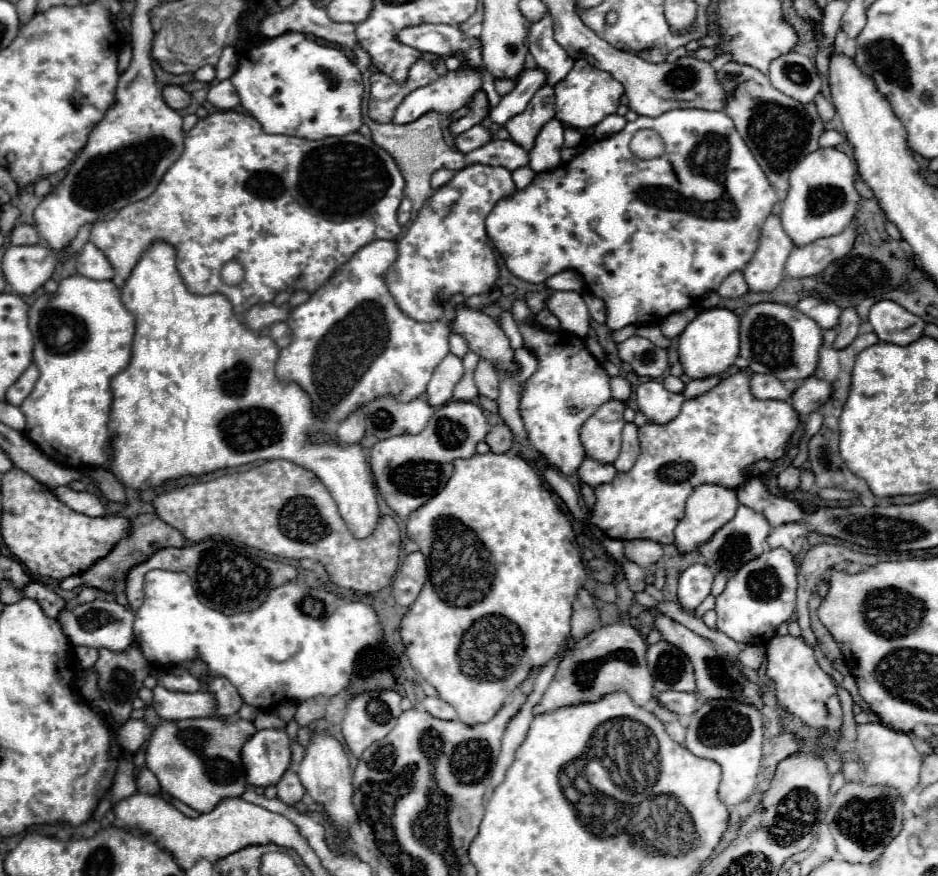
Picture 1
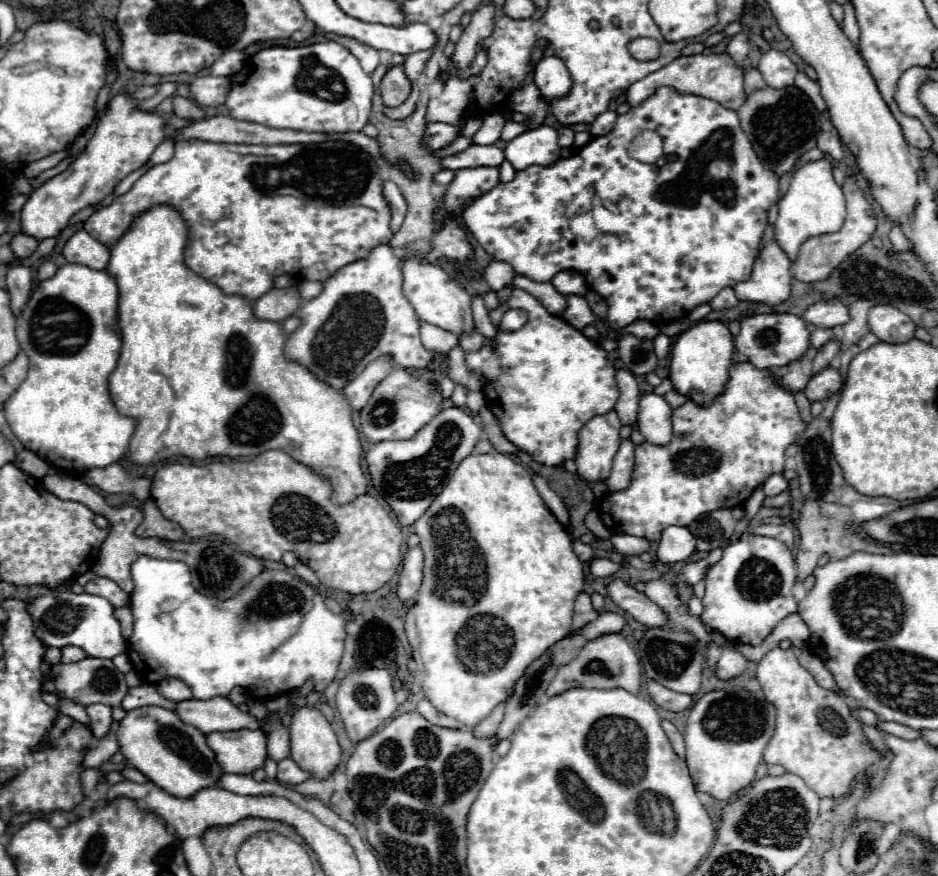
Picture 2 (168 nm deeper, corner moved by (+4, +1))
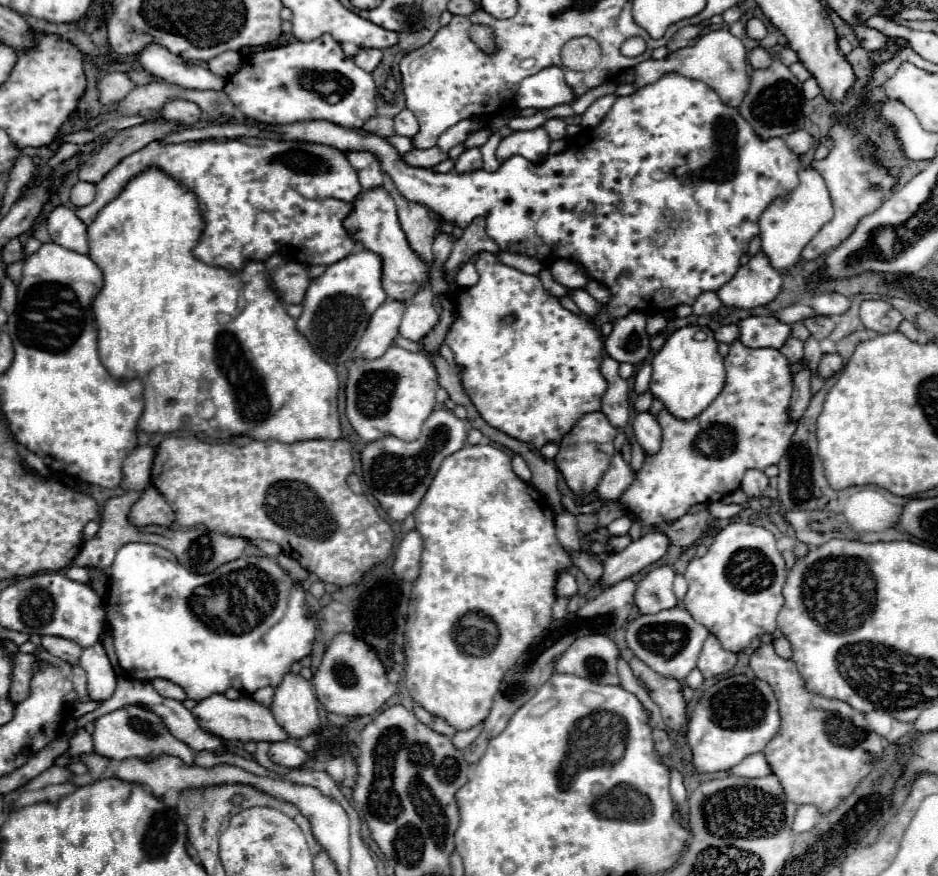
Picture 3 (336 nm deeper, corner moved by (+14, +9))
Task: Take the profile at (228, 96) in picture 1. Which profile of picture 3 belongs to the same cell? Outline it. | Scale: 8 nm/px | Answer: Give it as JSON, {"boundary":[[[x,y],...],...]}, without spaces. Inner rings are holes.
{"boundary":[[[157,44],[147,46],[139,54],[139,62],[149,74],[153,74],[169,84],[177,84],[181,88],[223,90],[223,86],[225,86],[225,78],[213,74],[209,68],[185,62],[181,56],[171,54],[167,48],[157,46]]]}

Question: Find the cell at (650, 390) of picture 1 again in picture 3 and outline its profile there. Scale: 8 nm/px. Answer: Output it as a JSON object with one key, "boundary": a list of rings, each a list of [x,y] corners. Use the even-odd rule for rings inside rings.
{"boundary":[[[639,412],[633,420],[633,430],[635,430],[635,438],[641,444],[641,448],[647,454],[653,454],[659,450],[661,446],[661,426],[655,414],[651,412]]]}

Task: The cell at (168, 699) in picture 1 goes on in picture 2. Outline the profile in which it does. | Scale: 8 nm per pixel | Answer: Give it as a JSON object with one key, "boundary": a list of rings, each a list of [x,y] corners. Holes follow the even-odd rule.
{"boundary":[[[229,698],[209,700],[187,700],[177,704],[177,714],[183,722],[195,726],[203,734],[225,732],[225,730],[261,730],[263,722],[249,712],[239,710]]]}

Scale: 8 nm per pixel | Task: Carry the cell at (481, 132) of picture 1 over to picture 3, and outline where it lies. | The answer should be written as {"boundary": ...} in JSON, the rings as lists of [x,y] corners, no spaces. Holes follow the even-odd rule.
{"boundary":[[[401,110],[397,116],[395,116],[395,132],[401,134],[401,136],[409,136],[413,138],[419,130],[419,122],[415,118],[413,112],[409,110]]]}

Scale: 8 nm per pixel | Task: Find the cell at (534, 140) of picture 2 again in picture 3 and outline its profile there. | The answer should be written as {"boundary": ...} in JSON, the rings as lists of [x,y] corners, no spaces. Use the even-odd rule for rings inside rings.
{"boundary":[[[543,126],[533,128],[533,130],[513,132],[499,142],[497,160],[505,162],[509,156],[519,154],[531,162],[541,162],[543,158],[547,158],[549,144],[551,144],[551,138]]]}

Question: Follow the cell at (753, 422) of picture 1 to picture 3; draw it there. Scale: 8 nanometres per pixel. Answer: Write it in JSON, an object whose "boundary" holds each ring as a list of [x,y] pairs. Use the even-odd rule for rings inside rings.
{"boundary":[[[735,340],[725,356],[725,370],[727,382],[721,394],[699,416],[681,420],[665,408],[659,413],[658,420],[663,422],[663,446],[657,454],[645,454],[645,462],[639,472],[635,472],[633,484],[617,498],[617,502],[643,524],[659,526],[663,522],[675,522],[695,504],[719,502],[739,488],[745,470],[765,470],[767,466],[777,464],[785,454],[793,438],[793,430],[797,430],[797,422],[791,418],[789,406],[793,376],[787,358],[775,348],[747,348]]]}

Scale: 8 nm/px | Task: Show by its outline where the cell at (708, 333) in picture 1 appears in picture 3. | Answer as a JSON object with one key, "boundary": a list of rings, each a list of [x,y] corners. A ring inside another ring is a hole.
{"boundary":[[[685,326],[679,328],[669,336],[665,346],[653,356],[653,376],[651,376],[651,392],[655,398],[659,398],[665,408],[683,420],[695,418],[701,414],[721,392],[725,384],[725,368],[723,368],[723,356],[717,352],[719,342],[715,340],[713,332],[709,328],[701,326]],[[703,332],[705,338],[697,338],[697,334]]]}

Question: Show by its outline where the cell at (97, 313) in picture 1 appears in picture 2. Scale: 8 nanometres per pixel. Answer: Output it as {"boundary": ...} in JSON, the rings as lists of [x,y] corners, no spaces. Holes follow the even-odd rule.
{"boundary":[[[67,262],[67,264],[63,264],[63,266],[57,268],[55,276],[51,276],[49,280],[43,280],[43,282],[37,286],[37,290],[33,292],[33,296],[29,298],[29,302],[27,302],[27,306],[25,306],[25,314],[21,312],[21,314],[17,316],[17,340],[19,340],[19,344],[21,344],[21,350],[27,354],[31,366],[29,366],[27,378],[15,388],[13,396],[5,402],[3,410],[5,410],[7,422],[9,422],[11,430],[13,430],[13,434],[19,438],[19,442],[21,442],[27,450],[31,450],[31,452],[35,452],[37,456],[41,456],[43,460],[47,460],[55,470],[59,470],[59,472],[63,472],[63,474],[69,474],[69,476],[83,476],[87,470],[107,468],[109,464],[121,460],[121,458],[125,456],[127,448],[129,448],[129,440],[131,440],[133,430],[135,430],[135,426],[137,426],[135,418],[121,416],[121,414],[119,414],[119,410],[115,408],[115,404],[113,404],[113,400],[111,400],[111,396],[109,396],[109,388],[107,388],[107,386],[109,386],[109,374],[115,370],[115,362],[117,362],[117,358],[119,358],[119,346],[121,346],[119,334],[117,334],[117,330],[115,330],[115,328],[117,328],[117,322],[115,322],[115,302],[117,302],[117,298],[119,298],[117,284],[115,284],[115,280],[113,280],[105,270],[91,270],[91,268],[83,266],[83,264],[69,264],[69,262]]]}

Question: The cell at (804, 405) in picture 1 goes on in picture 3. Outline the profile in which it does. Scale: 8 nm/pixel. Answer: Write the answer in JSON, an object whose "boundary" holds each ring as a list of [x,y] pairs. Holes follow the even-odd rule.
{"boundary":[[[823,354],[819,360],[819,366],[817,366],[817,376],[827,380],[833,374],[837,374],[841,368],[843,368],[843,360],[839,354]]]}

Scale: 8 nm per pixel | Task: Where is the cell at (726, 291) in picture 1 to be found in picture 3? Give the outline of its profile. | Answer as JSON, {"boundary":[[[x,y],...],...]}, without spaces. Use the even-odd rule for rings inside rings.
{"boundary":[[[705,292],[701,294],[701,298],[697,298],[697,302],[693,304],[693,314],[701,316],[701,314],[711,314],[721,306],[721,300],[717,298],[717,292]]]}

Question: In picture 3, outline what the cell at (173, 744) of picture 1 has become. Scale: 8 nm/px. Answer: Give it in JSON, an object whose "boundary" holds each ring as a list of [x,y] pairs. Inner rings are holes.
{"boundary":[[[123,706],[119,710],[113,710],[101,718],[95,720],[95,732],[93,732],[93,744],[95,752],[111,758],[111,760],[125,760],[125,758],[149,758],[149,754],[177,754],[187,766],[195,764],[195,752],[185,746],[179,738],[173,738],[169,734],[167,726],[153,714],[151,710],[145,710],[143,706]]]}

